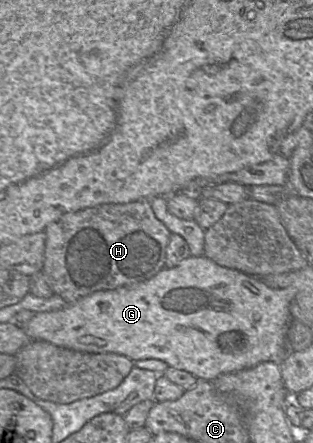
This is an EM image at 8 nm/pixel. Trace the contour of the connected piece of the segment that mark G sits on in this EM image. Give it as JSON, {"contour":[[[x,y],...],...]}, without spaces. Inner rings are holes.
{"contour":[[[206,256],[189,257],[174,268],[161,269],[152,278],[131,287],[122,287],[115,290],[98,291],[79,301],[67,304],[61,310],[35,313],[34,316],[21,329],[32,340],[43,340],[53,345],[83,353],[115,353],[123,355],[132,361],[144,359],[159,359],[170,367],[191,373],[198,380],[211,381],[218,375],[247,369],[261,362],[271,361],[280,364],[288,351],[286,350],[286,335],[292,316],[290,304],[297,293],[295,287],[272,289],[260,279],[236,269],[220,266]]]}

